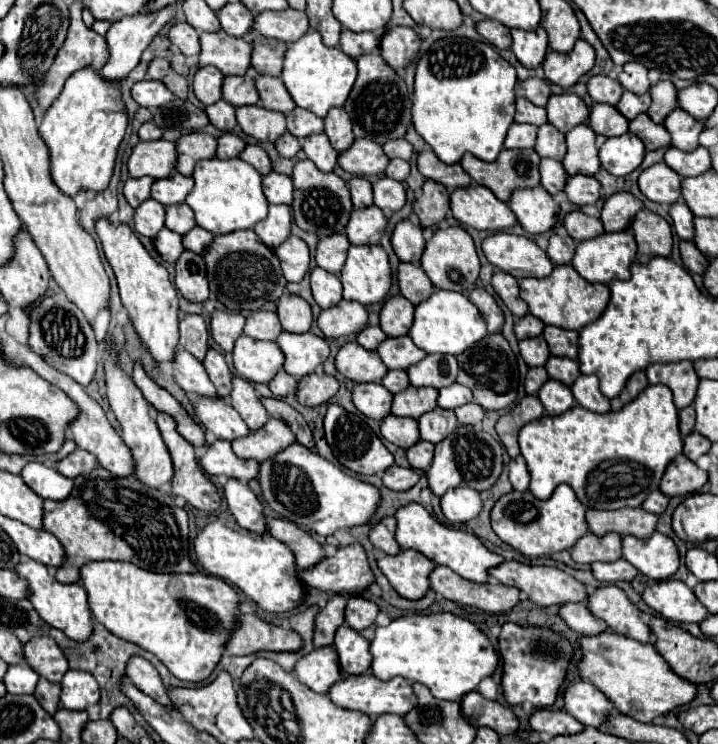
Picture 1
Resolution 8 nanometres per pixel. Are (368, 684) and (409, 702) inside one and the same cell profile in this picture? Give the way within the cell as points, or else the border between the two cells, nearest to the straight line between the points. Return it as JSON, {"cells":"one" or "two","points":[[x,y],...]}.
{"cells":"one","points":[[403,706]]}

